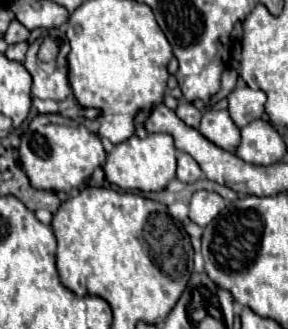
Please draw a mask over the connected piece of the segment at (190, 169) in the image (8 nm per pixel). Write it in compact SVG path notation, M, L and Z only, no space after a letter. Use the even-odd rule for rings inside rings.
M178 151L178 171L176 171L176 177L182 183L194 183L194 181L198 181L202 177L202 169L196 163L194 157Z

